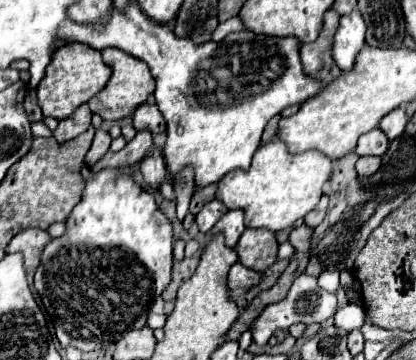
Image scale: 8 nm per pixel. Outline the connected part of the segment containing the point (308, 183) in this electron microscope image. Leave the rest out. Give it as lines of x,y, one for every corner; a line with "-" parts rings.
273,138
269,144
261,146
251,162
247,172
233,170
225,174
219,182
217,198
229,208
245,210
245,224
249,228
267,228
279,232
291,228
297,220
305,218
319,202
323,194
323,184
331,178
333,166
331,158
317,150
289,154
289,148
283,140

